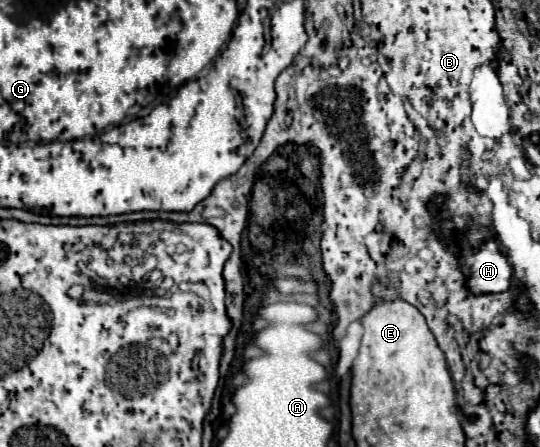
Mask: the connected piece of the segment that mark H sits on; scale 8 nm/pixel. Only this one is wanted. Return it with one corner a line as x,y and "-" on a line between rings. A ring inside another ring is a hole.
490,239
480,249
462,249
462,265
468,269
468,289
480,293
500,293
510,289
512,265
498,251
498,241

